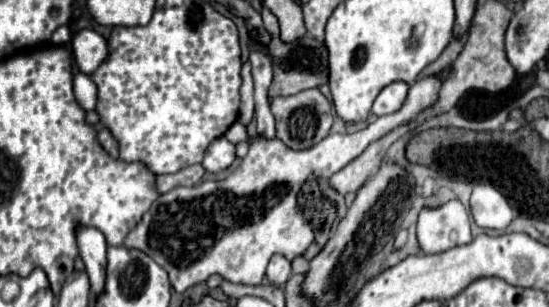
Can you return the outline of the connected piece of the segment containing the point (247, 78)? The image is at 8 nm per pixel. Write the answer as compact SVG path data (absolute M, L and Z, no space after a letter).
M243 63L241 77L243 77L243 85L241 85L239 123L243 123L247 127L251 123L251 119L253 119L253 79L251 79L251 67L249 67L249 63Z

